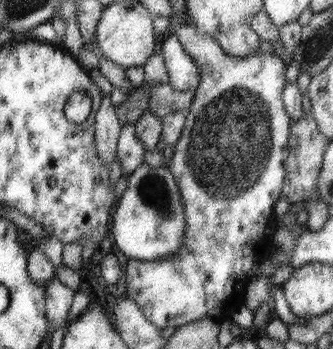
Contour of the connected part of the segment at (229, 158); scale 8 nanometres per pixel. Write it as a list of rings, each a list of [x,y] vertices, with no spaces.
[[[188,17],[176,18],[173,22],[172,32],[177,34],[181,45],[184,47],[185,54],[187,54],[191,60],[193,60],[199,68],[199,82],[198,88],[194,91],[193,101],[191,102],[188,110],[183,131],[178,142],[174,146],[174,152],[170,163],[168,163],[168,170],[175,175],[178,179],[179,193],[182,194],[183,199],[183,211],[186,218],[186,230],[183,240],[183,247],[180,247],[174,254],[154,259],[151,261],[136,260],[129,258],[126,264],[126,284],[130,298],[132,298],[140,306],[140,311],[144,312],[147,319],[160,328],[167,328],[173,326],[175,328],[182,327],[203,319],[212,319],[215,322],[231,321],[231,317],[239,313],[239,310],[245,307],[245,288],[247,283],[251,280],[249,270],[254,268],[262,260],[262,254],[269,254],[272,250],[272,234],[277,229],[277,218],[274,218],[274,210],[272,206],[276,204],[276,200],[281,197],[283,185],[287,176],[287,169],[285,161],[291,154],[289,148],[291,144],[289,139],[291,138],[291,118],[288,118],[288,114],[284,112],[284,106],[282,106],[282,91],[284,91],[284,62],[280,60],[280,57],[274,52],[272,54],[260,51],[254,56],[248,58],[238,58],[232,56],[223,50],[223,47],[219,45],[219,42],[200,34],[195,27],[195,24],[189,22]]]

